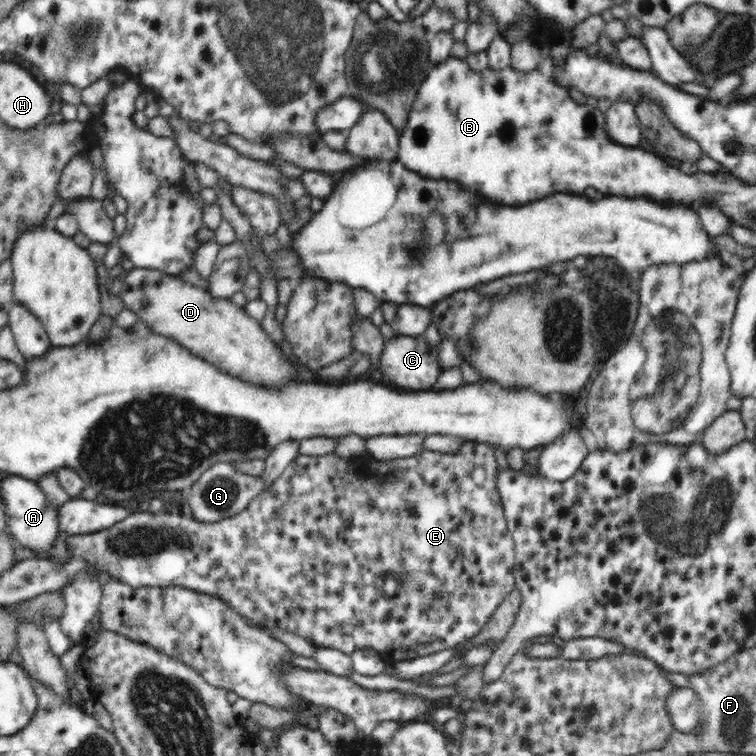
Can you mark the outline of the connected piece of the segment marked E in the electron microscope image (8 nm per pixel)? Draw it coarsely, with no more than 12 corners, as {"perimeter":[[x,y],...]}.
{"perimeter":[[490,444],[300,454],[216,524],[68,548],[344,654],[414,660],[515,589]]}

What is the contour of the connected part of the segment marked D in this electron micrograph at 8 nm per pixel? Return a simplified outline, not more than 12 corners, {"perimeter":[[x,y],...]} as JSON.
{"perimeter":[[134,267],[123,304],[245,382],[303,382],[256,316]]}

